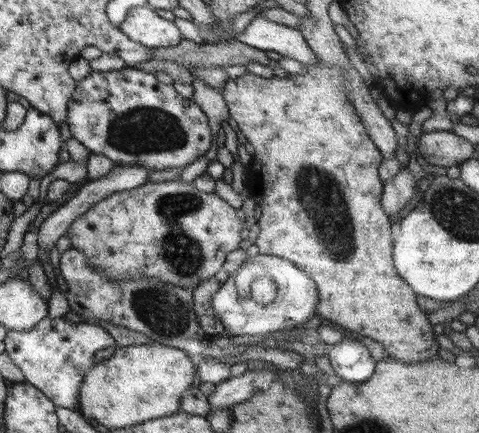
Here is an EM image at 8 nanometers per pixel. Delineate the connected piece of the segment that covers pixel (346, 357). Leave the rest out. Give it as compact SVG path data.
M344 337L342 341L328 344L324 354L330 359L334 373L349 383L363 383L375 374L375 359L371 356L369 349L354 338Z

